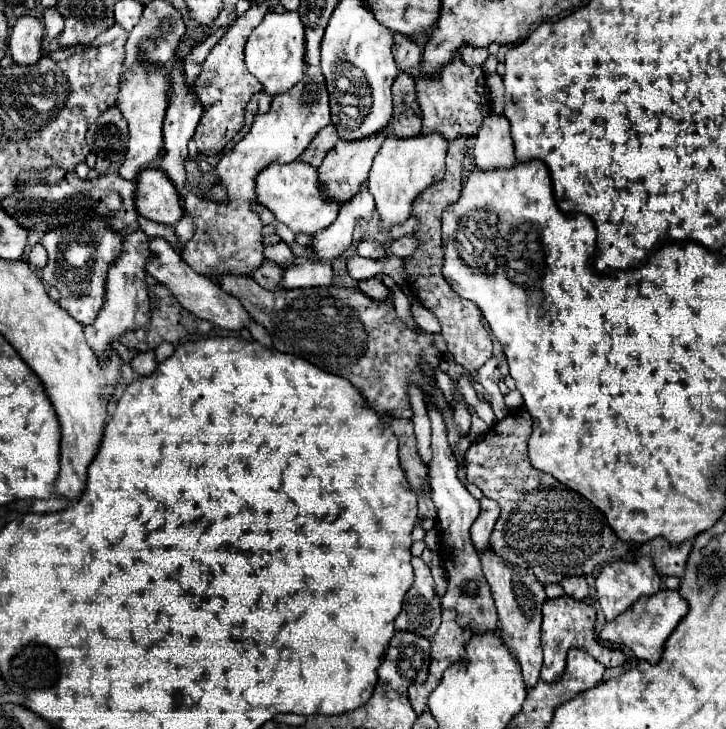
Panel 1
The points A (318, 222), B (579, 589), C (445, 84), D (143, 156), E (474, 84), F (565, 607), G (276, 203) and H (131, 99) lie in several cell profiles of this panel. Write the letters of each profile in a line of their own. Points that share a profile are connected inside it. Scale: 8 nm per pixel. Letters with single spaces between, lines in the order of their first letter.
A G
B
C E
D H
F

